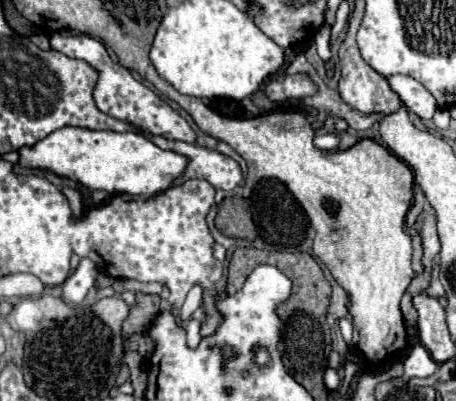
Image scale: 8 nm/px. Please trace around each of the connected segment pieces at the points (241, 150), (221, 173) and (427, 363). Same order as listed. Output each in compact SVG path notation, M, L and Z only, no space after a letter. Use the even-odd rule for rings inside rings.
M149 80L161 94L167 98L175 100L183 110L191 114L199 130L205 134L227 142L241 158L247 162L248 173L244 181L243 197L248 198L258 181L264 178L277 178L281 180L291 194L299 200L303 206L305 214L309 216L311 226L315 228L315 240L313 240L313 254L329 268L337 284L347 292L349 296L349 316L359 328L359 342L357 348L365 354L367 360L371 362L383 362L389 354L397 352L399 348L405 346L405 336L399 332L405 330L403 314L399 308L399 302L415 278L415 272L411 268L411 236L405 232L405 216L411 208L413 200L413 174L403 164L397 156L393 156L387 148L373 140L361 140L349 150L331 150L331 152L319 152L319 148L313 144L315 132L311 124L307 122L306 117L301 112L294 110L277 109L271 112L262 113L257 118L239 118L228 117L213 111L201 98L193 96L183 96L171 84L165 80ZM323 200L331 200L335 204L335 216L323 208Z
M145 134L145 136L151 142L155 142L159 148L183 152L183 156L187 156L191 160L191 164L187 166L187 172L175 184L183 184L183 180L187 180L187 178L203 178L219 190L233 190L243 180L239 162L235 162L233 158L229 158L217 150L197 146L197 144L187 144L187 142L169 142L161 136L151 136L151 134Z
M413 344L409 356L405 360L405 376L407 378L429 378L437 372L437 362L431 358L423 344Z

